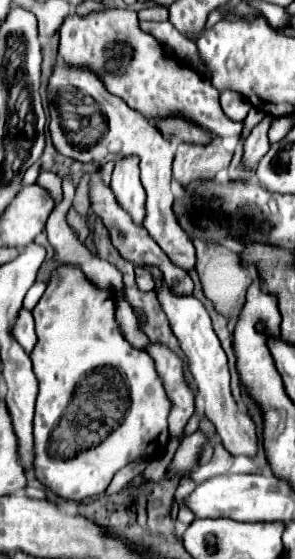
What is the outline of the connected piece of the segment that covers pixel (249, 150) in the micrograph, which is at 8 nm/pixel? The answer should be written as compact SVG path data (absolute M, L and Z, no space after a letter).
M265 116L253 130L251 134L245 138L243 142L243 168L245 170L253 170L257 166L257 162L265 156L265 152L269 152L269 138L267 138L267 130L271 126L273 118Z

